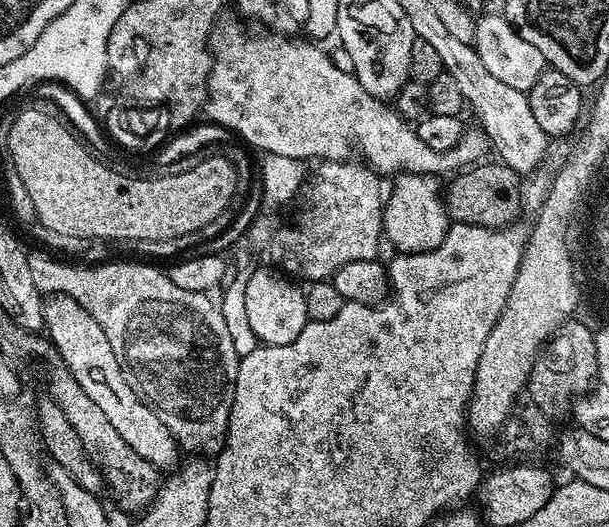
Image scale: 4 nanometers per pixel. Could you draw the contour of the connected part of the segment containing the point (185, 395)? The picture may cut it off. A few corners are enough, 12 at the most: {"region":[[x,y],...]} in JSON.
{"region":[[27,260],[105,329],[180,448],[227,440],[241,351],[147,263]]}

